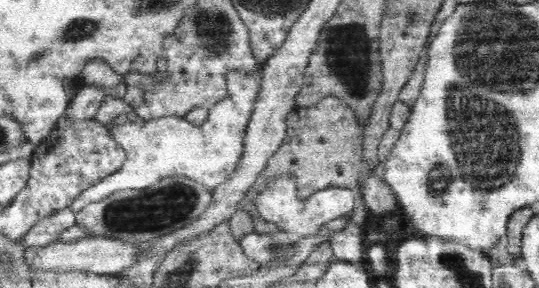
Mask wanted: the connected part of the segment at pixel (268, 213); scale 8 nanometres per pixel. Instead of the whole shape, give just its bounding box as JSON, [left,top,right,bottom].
[256,176,356,239]

